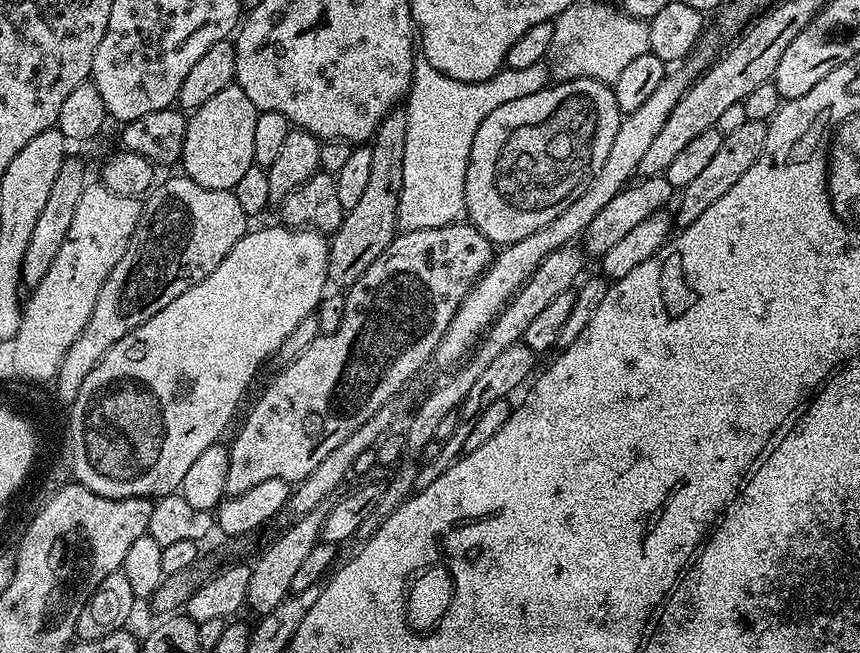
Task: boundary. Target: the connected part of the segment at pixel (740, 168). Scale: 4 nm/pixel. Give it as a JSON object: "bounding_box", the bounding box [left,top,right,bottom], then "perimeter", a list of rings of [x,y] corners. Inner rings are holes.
{"bounding_box":[674,120,768,229],"perimeter":[[[747,120],[742,122],[742,126],[738,126],[738,130],[724,133],[722,146],[718,146],[714,158],[690,182],[690,186],[686,186],[679,193],[680,205],[674,211],[674,224],[677,229],[690,227],[694,218],[700,217],[708,207],[714,206],[714,202],[718,202],[722,194],[729,192],[734,187],[734,182],[738,182],[738,178],[742,178],[742,174],[746,174],[746,170],[750,170],[750,166],[754,166],[758,158],[762,158],[766,150],[767,133],[768,125],[762,120]]]}

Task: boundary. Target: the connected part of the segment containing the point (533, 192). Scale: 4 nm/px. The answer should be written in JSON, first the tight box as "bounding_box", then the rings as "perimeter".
{"bounding_box":[464,78,622,246],"perimeter":[[[590,78],[562,80],[538,90],[534,94],[514,98],[510,102],[490,110],[490,114],[486,114],[486,118],[482,118],[482,126],[478,126],[478,134],[474,134],[474,146],[470,146],[470,162],[466,166],[464,197],[466,198],[466,216],[472,227],[478,229],[486,239],[492,241],[493,245],[503,246],[518,242],[522,238],[534,234],[534,230],[542,230],[542,226],[554,222],[554,218],[558,218],[558,214],[562,214],[562,210],[566,210],[566,206],[570,206],[570,202],[577,200],[586,190],[586,186],[590,186],[590,182],[598,174],[598,170],[602,170],[602,162],[606,162],[606,157],[610,154],[610,146],[614,146],[614,134],[618,134],[621,119],[622,114],[618,110],[618,102],[614,98],[611,87]]]}

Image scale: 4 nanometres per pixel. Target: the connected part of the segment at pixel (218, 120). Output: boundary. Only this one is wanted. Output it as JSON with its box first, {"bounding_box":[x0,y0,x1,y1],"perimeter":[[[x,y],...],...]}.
{"bounding_box":[179,82,257,190],"perimeter":[[[234,82],[228,84],[226,90],[218,90],[214,98],[202,102],[202,106],[188,116],[183,152],[179,158],[179,163],[184,164],[183,175],[198,182],[198,186],[206,186],[206,190],[235,189],[242,174],[254,167],[254,122],[257,111],[254,102],[246,98],[246,90]]]}

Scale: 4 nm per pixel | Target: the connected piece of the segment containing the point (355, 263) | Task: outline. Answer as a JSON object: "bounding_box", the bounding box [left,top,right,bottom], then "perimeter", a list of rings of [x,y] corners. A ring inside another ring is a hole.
{"bounding_box":[328,106,408,290],"perimeter":[[[397,106],[378,126],[370,141],[370,182],[356,205],[345,211],[338,230],[328,240],[328,279],[340,290],[347,290],[370,270],[375,260],[387,252],[398,234],[396,211],[402,194],[402,158],[406,158],[408,113]]]}

